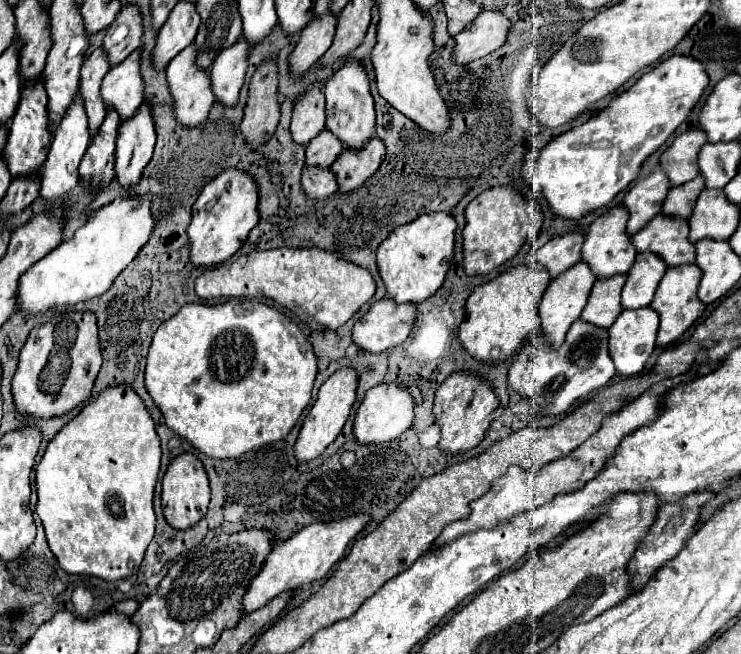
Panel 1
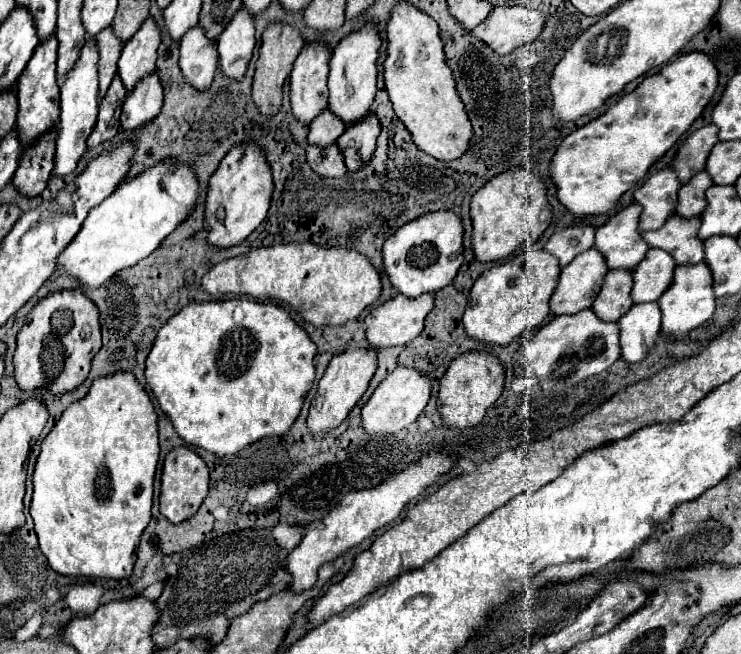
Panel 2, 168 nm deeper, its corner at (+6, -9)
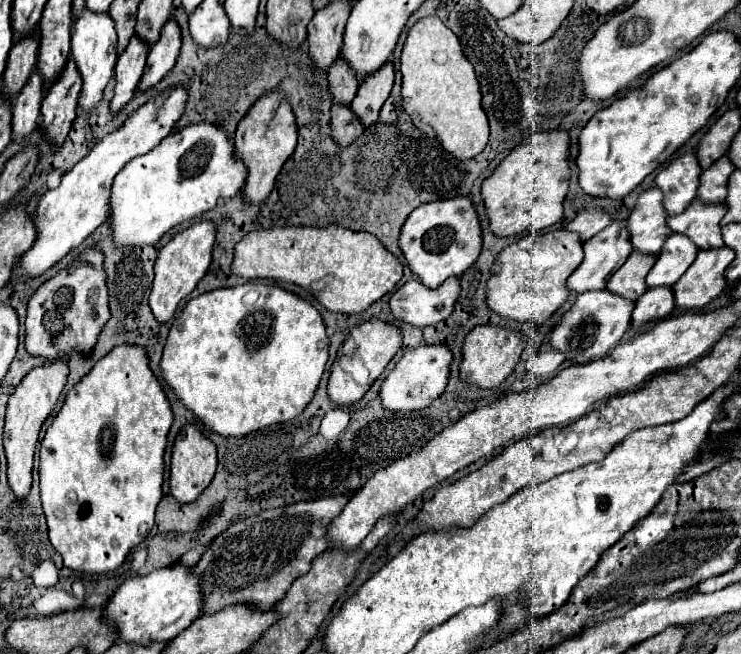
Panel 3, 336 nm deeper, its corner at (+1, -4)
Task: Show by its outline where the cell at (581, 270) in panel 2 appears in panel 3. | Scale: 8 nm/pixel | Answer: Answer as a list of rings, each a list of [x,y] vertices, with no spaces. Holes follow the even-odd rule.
[[[615,221],[609,227],[605,227],[603,231],[599,231],[593,239],[585,241],[583,243],[583,251],[585,251],[585,259],[581,261],[581,265],[567,279],[567,289],[571,293],[575,293],[575,295],[581,295],[585,291],[601,291],[601,289],[605,289],[609,277],[627,261],[627,257],[629,257],[629,253],[633,249],[631,249],[629,233],[625,229],[623,221],[621,223]]]

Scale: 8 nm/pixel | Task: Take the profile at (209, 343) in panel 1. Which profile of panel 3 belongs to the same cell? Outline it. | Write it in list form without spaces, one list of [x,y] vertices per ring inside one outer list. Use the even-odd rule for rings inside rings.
[[[245,283],[191,299],[169,329],[159,369],[175,397],[205,429],[223,437],[243,437],[263,427],[291,421],[309,405],[329,359],[327,351],[325,325],[311,303],[275,285]]]

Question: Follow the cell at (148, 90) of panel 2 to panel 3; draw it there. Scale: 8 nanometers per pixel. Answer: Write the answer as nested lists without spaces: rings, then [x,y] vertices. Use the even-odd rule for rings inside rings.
[[[169,19],[167,25],[163,27],[161,39],[157,41],[157,45],[151,47],[151,51],[147,55],[147,67],[145,67],[145,73],[143,73],[137,89],[147,91],[147,89],[155,87],[173,69],[179,49],[181,49],[179,25],[173,19]]]

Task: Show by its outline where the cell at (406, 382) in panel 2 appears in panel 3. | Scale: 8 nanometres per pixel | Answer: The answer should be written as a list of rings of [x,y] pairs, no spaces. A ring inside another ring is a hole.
[[[419,345],[417,349],[407,351],[381,385],[381,407],[385,407],[385,411],[399,411],[399,413],[429,407],[429,403],[433,403],[447,387],[451,359],[453,359],[451,351],[439,345]]]

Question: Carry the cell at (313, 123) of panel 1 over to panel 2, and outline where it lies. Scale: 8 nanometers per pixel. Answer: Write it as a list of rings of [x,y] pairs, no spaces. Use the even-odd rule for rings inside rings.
[[[310,42],[302,48],[290,74],[290,104],[300,122],[310,124],[328,102],[328,60],[330,50],[324,42]]]

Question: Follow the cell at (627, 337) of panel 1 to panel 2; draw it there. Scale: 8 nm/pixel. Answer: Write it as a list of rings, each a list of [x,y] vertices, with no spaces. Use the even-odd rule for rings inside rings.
[[[658,302],[634,304],[620,320],[620,348],[626,362],[640,362],[654,348],[660,332],[660,306]]]

